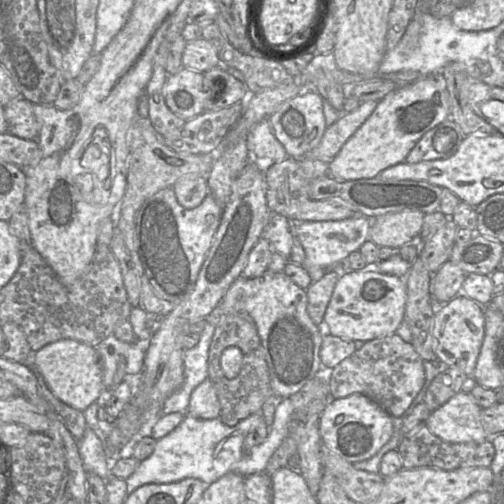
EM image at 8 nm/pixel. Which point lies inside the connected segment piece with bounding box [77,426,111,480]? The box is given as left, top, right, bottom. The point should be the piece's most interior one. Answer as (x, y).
(91, 449)

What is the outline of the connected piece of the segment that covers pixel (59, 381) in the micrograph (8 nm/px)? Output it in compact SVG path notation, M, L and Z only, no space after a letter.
M72 339L47 344L35 353L34 368L56 398L82 412L105 396L101 362L95 347L91 345Z

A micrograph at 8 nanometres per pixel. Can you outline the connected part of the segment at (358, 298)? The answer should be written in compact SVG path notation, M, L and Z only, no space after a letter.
M378 272L343 273L333 291L324 315L330 335L344 340L371 341L392 335L404 321L407 301L405 278Z

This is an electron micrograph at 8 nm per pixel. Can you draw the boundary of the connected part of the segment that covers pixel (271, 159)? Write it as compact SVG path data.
M267 119L259 122L249 131L246 145L250 155L263 167L265 164L282 162L288 157L285 148L274 136Z

